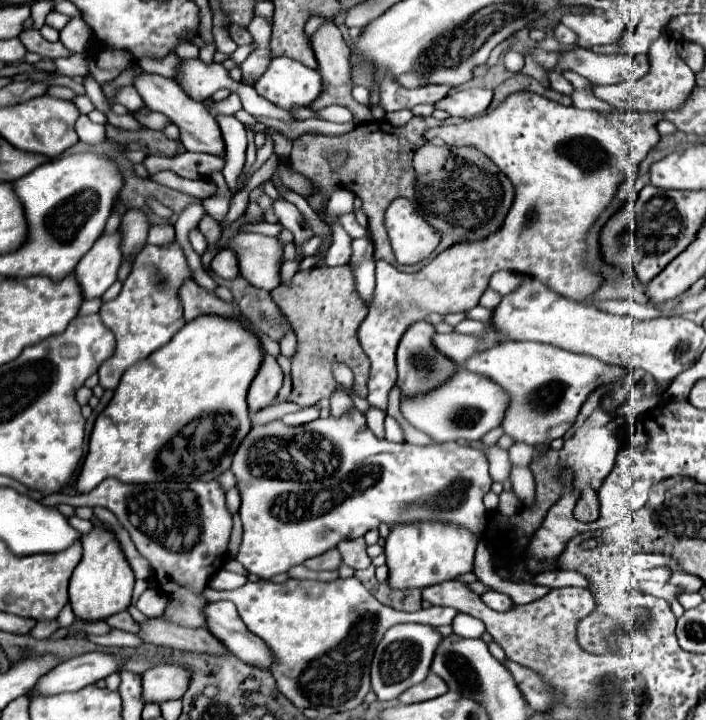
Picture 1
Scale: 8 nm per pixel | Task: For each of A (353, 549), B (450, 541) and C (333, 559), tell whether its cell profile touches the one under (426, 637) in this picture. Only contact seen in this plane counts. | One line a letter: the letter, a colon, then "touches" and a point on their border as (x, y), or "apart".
A: apart
B: apart
C: apart

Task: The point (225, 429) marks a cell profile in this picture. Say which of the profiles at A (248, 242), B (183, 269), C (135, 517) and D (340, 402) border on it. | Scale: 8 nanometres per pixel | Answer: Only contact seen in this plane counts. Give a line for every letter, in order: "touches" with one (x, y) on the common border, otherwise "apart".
A: apart
B: touches (148, 355)
C: touches (145, 482)
D: apart

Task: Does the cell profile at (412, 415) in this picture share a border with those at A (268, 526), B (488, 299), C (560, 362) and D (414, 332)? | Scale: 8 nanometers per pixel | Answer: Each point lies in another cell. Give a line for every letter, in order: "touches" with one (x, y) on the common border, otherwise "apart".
A: touches (445, 442)
B: apart
C: touches (496, 384)
D: touches (430, 389)

